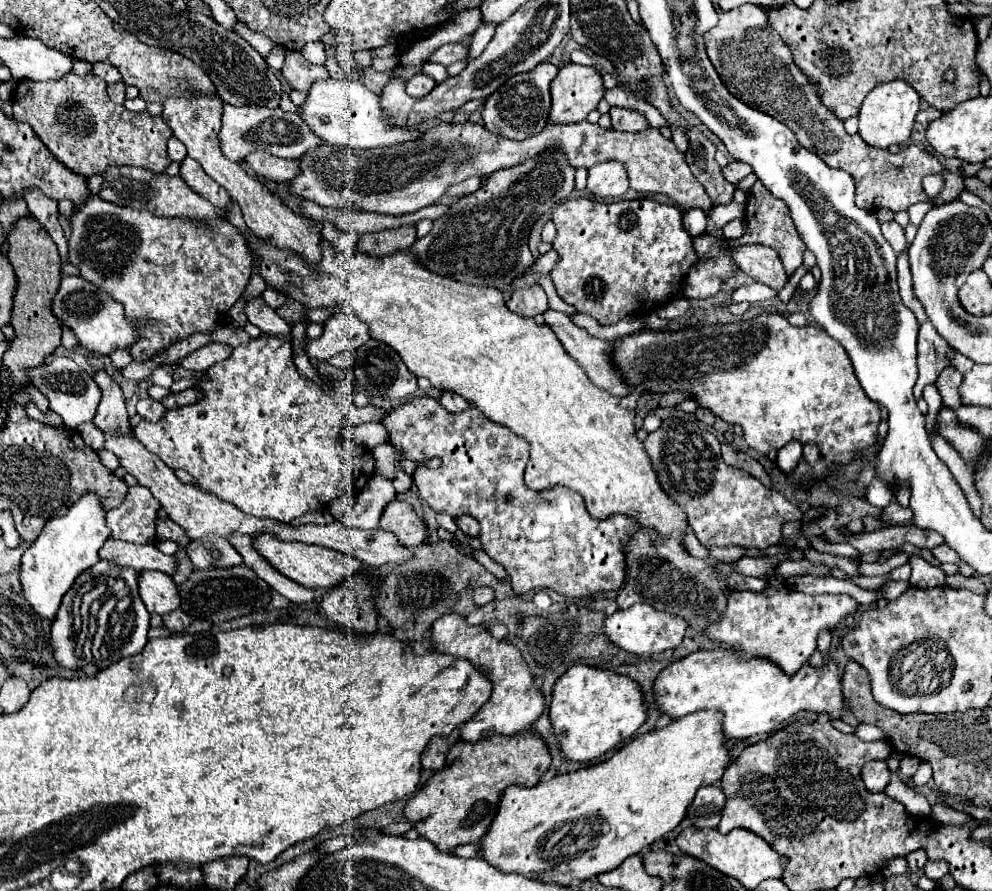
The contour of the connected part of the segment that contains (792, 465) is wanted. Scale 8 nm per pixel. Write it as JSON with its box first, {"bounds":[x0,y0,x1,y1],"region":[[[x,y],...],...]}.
{"bounds":[775,440,803,474],"region":[[[793,440],[785,448],[779,450],[775,464],[777,464],[777,468],[783,474],[789,474],[789,472],[793,472],[797,468],[797,464],[801,462],[801,458],[803,458],[803,444],[797,442],[797,440]]]}

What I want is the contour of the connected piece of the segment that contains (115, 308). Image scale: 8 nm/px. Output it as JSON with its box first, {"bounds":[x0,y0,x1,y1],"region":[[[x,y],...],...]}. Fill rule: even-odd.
{"bounds":[51,276,137,356],"region":[[[61,276],[61,286],[51,302],[51,312],[61,326],[69,328],[75,334],[81,348],[99,356],[105,356],[117,348],[129,350],[129,340],[137,336],[137,332],[133,332],[133,324],[125,324],[125,316],[121,316],[121,304],[109,300],[105,292],[101,292],[99,288],[95,290],[93,284],[79,280],[79,276]]]}

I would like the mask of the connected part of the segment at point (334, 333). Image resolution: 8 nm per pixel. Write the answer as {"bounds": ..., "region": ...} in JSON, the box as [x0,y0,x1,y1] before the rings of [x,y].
{"bounds":[305,312,369,360],"region":[[[341,312],[325,322],[325,330],[317,340],[307,340],[305,350],[309,358],[329,360],[339,352],[357,350],[367,340],[369,340],[369,326],[357,314]]]}

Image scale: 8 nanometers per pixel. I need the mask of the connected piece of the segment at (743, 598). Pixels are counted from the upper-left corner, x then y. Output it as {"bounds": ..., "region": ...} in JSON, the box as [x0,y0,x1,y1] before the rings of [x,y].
{"bounds":[705,586,859,674],"region":[[[767,586],[763,594],[757,592],[731,592],[729,594],[729,606],[723,612],[721,620],[705,632],[711,640],[723,642],[725,648],[737,648],[743,652],[743,656],[761,654],[767,658],[773,658],[785,672],[793,674],[801,668],[801,664],[809,662],[811,654],[817,648],[817,634],[827,628],[833,630],[839,620],[845,620],[845,616],[859,614],[859,604],[847,594],[821,594],[821,596],[809,596],[795,592],[791,588],[773,590]]]}

